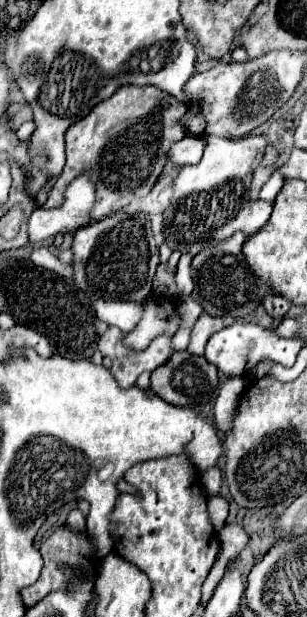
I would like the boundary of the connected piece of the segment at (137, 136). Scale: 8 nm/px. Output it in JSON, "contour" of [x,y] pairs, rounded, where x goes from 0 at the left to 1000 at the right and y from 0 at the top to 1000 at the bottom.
{"contour":[[[391,141],[378,154],[332,164],[215,212],[215,271],[182,290],[143,335],[195,335],[215,303],[267,280],[300,280],[287,287],[313,300],[313,332],[293,348],[300,358],[404,339],[430,323],[482,316],[541,267],[528,254],[541,258],[547,241],[606,222],[599,206],[573,199],[606,180],[612,173],[593,164],[515,147],[515,141]]]}

